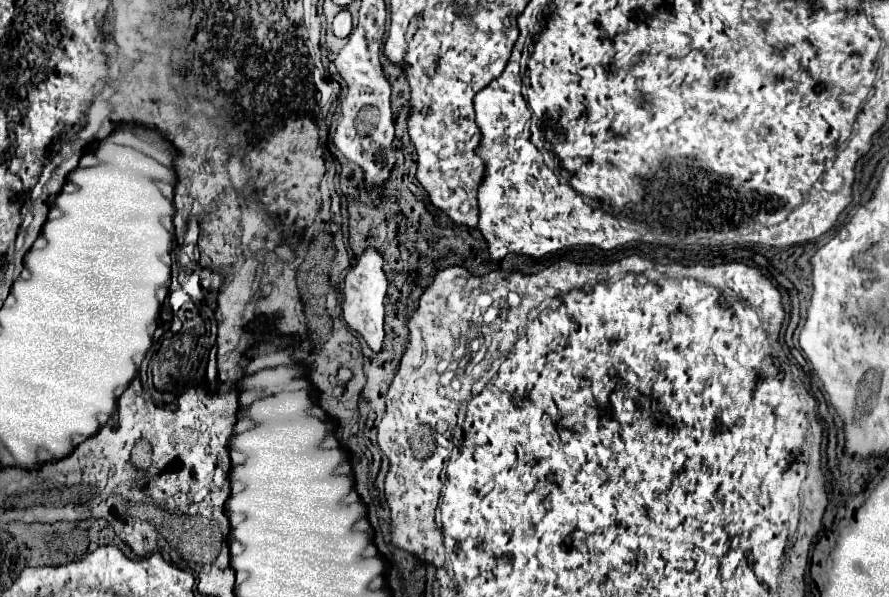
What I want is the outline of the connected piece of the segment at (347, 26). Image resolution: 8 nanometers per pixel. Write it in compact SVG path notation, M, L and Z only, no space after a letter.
M341 10L341 12L333 18L331 32L333 32L337 38L347 38L347 36L351 34L351 14L349 14L347 10Z

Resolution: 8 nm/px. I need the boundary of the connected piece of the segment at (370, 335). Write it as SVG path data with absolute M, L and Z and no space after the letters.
M373 248L365 250L365 254L357 260L357 264L347 272L343 286L343 320L353 332L365 338L365 342L375 354L381 352L383 348L383 312L385 312L383 298L387 292L387 278L381 266L383 266L381 254Z

